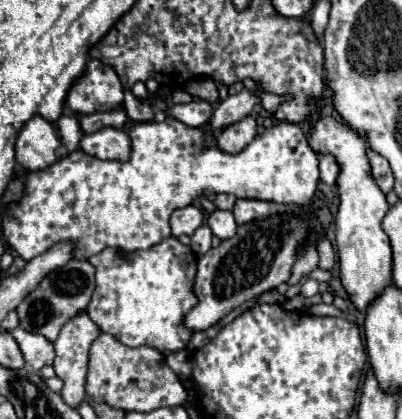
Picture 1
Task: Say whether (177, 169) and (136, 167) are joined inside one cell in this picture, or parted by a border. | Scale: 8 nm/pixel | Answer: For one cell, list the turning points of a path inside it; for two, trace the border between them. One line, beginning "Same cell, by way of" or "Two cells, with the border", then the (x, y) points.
Same cell, by way of (156, 170)

